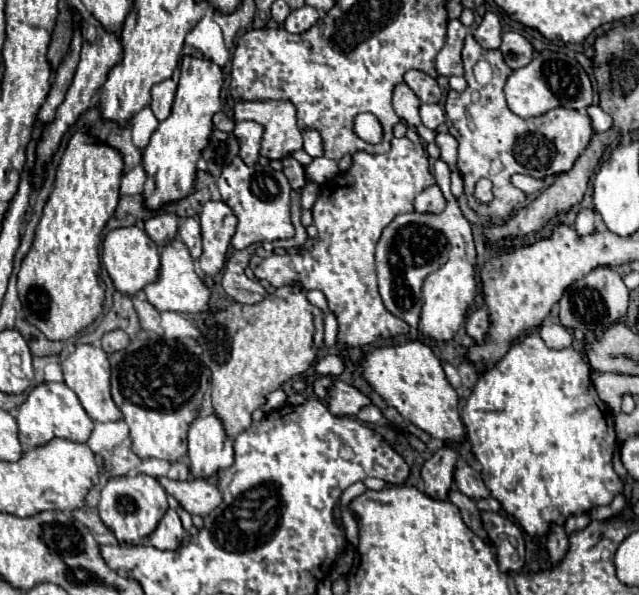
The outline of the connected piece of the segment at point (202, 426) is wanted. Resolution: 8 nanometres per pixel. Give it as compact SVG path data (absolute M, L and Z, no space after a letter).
M216 415L198 417L188 431L188 457L190 475L206 479L234 463L232 439L226 437L222 423Z

